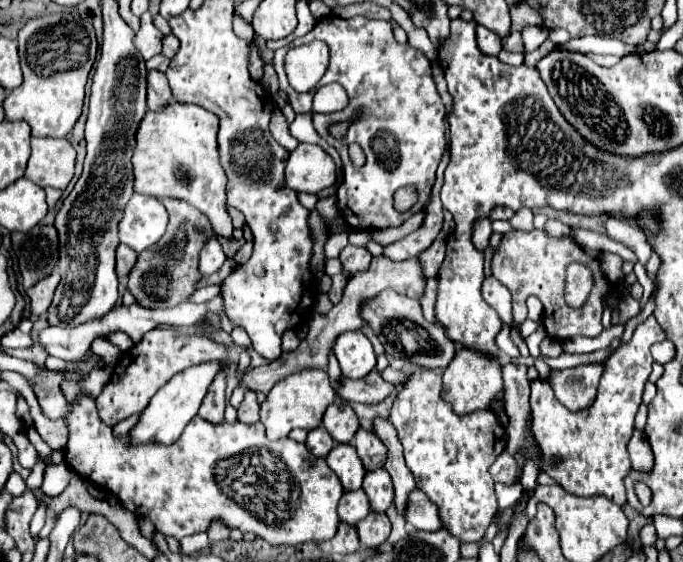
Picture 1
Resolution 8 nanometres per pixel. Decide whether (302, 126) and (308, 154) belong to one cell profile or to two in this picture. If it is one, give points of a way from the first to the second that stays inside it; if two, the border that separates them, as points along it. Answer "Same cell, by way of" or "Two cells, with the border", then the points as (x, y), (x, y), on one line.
Two cells, with the border (300, 143), (320, 145), (326, 153), (333, 157), (336, 164), (336, 176), (340, 177)

